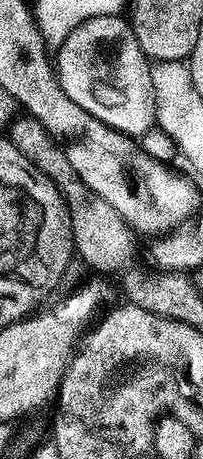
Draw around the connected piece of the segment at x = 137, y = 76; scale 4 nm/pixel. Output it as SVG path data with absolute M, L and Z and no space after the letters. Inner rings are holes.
M124 17L92 18L75 28L75 32L71 32L71 36L67 36L67 40L55 52L55 69L57 82L63 92L67 92L67 96L75 100L79 108L83 108L102 125L133 140L154 129L156 102L152 90L151 62L139 48L133 28Z

